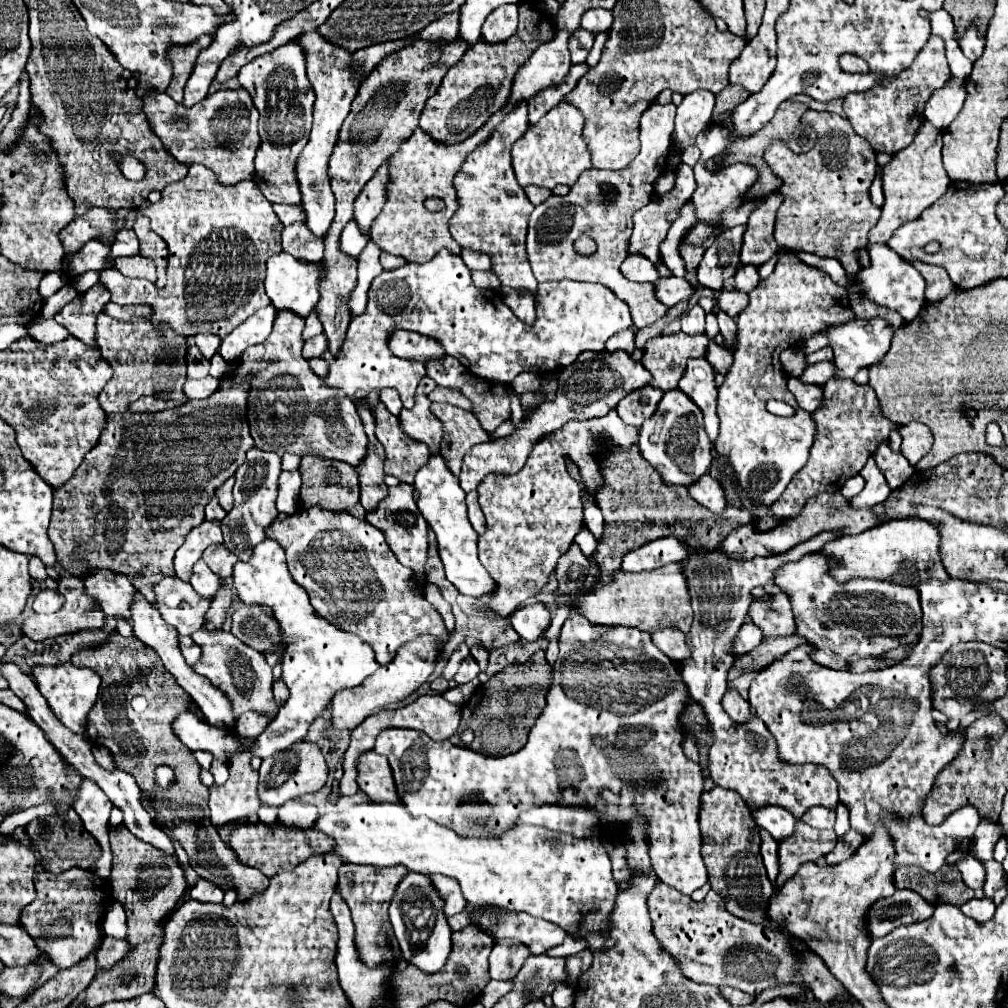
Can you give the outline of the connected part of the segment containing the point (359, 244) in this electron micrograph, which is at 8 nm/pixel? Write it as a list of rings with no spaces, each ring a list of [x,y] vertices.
[[[351,220],[345,228],[343,228],[343,232],[341,232],[341,250],[345,252],[345,254],[351,254],[351,256],[359,256],[359,252],[363,250],[363,246],[367,246],[367,242],[369,242],[371,238],[369,238],[369,234],[363,234],[361,230],[359,230],[359,226],[355,226],[355,220]]]

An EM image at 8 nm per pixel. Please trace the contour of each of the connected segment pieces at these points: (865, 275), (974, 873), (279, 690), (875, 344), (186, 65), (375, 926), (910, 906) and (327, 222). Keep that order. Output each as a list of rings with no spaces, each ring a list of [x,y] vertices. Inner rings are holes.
[[[885,244],[871,246],[869,256],[871,256],[871,266],[857,274],[857,286],[861,290],[861,298],[867,298],[871,302],[877,302],[879,306],[899,312],[905,322],[911,322],[913,318],[917,318],[919,310],[923,310],[923,304],[925,304],[923,276],[909,262],[893,254],[893,250]]]
[[[967,854],[967,858],[957,862],[957,866],[959,866],[959,872],[961,872],[961,876],[963,876],[963,880],[967,882],[969,888],[973,888],[973,890],[983,888],[985,870],[983,870],[983,864],[975,856]]]
[[[279,678],[279,680],[273,684],[273,698],[275,698],[275,704],[279,706],[279,704],[287,702],[287,694],[289,694],[287,684],[285,684],[285,682]]]
[[[853,316],[851,322],[843,322],[843,326],[835,326],[835,328],[827,326],[823,334],[815,334],[815,338],[803,344],[803,352],[811,354],[815,350],[821,350],[823,346],[831,346],[835,352],[835,366],[837,366],[835,378],[853,378],[859,368],[877,364],[885,356],[885,352],[891,346],[891,336],[893,336],[893,330],[885,320],[879,320],[879,318],[865,320],[859,316]]]
[[[209,34],[209,36],[199,38],[199,42],[193,42],[191,46],[173,46],[171,50],[167,50],[167,58],[171,58],[171,68],[173,68],[173,78],[167,88],[167,94],[173,100],[183,100],[183,86],[193,70],[195,58],[203,48],[211,44],[211,40],[213,36]]]
[[[345,866],[347,870],[339,870],[339,884],[337,892],[345,898],[345,902],[351,908],[353,922],[355,922],[355,944],[357,950],[367,962],[367,966],[377,966],[381,962],[395,962],[401,958],[395,942],[395,934],[389,922],[387,906],[389,900],[399,884],[399,880],[409,872],[405,866],[389,866],[389,868],[377,868],[377,866]]]
[[[897,890],[893,896],[881,898],[867,910],[867,934],[871,934],[871,940],[883,938],[899,926],[927,920],[933,908],[933,904],[919,898],[913,890]]]
[[[307,32],[295,38],[297,42],[303,42],[303,52],[307,60],[307,78],[315,90],[315,116],[313,116],[313,128],[307,146],[303,148],[301,156],[297,158],[297,178],[299,178],[299,190],[303,194],[303,208],[307,214],[307,226],[317,236],[323,238],[333,222],[335,214],[335,198],[329,186],[327,176],[327,160],[333,152],[333,146],[337,142],[337,132],[345,120],[345,116],[351,110],[351,102],[357,94],[359,80],[349,72],[351,54],[323,38],[319,38],[317,32]]]

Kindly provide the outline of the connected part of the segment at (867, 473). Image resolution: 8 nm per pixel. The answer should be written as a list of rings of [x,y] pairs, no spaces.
[[[869,458],[869,460],[867,460],[867,464],[863,466],[863,470],[861,470],[859,474],[865,478],[865,482],[867,482],[867,484],[865,484],[863,492],[861,492],[861,494],[857,494],[855,498],[851,498],[849,502],[851,502],[855,508],[869,508],[869,506],[881,504],[881,502],[889,496],[891,488],[887,486],[887,482],[885,482],[885,478],[883,478],[881,470],[877,468],[875,460],[873,460],[873,458]]]

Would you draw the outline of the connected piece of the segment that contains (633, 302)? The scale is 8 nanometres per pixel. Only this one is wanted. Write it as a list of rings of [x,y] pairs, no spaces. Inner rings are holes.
[[[653,102],[641,116],[641,152],[635,156],[635,160],[623,168],[623,170],[597,170],[597,168],[589,168],[585,170],[579,180],[571,186],[571,190],[565,196],[555,196],[551,194],[551,198],[547,198],[543,204],[539,204],[531,218],[529,218],[529,234],[527,234],[527,256],[533,268],[533,274],[537,278],[537,282],[553,282],[553,280],[581,280],[581,282],[599,282],[603,286],[607,286],[609,290],[613,290],[621,300],[625,300],[629,304],[631,310],[631,318],[633,324],[637,328],[647,328],[651,324],[655,324],[657,320],[661,320],[667,314],[667,306],[663,306],[657,298],[655,298],[655,284],[649,282],[631,282],[627,278],[623,278],[619,266],[625,262],[625,258],[629,256],[629,240],[631,240],[631,218],[637,210],[641,210],[653,196],[653,186],[659,174],[665,172],[667,168],[667,156],[669,156],[669,148],[671,148],[671,134],[673,134],[673,120],[675,120],[675,104],[657,104]],[[583,234],[591,236],[597,244],[597,250],[593,254],[579,254],[575,252],[575,240],[581,238]]]

